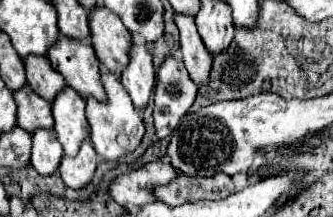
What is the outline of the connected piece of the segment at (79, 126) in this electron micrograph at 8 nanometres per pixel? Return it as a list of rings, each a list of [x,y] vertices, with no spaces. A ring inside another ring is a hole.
[[[72,87],[62,89],[62,93],[58,93],[58,97],[54,97],[52,101],[54,131],[64,147],[64,153],[70,157],[74,157],[80,149],[80,143],[90,137],[84,105],[84,97]]]

